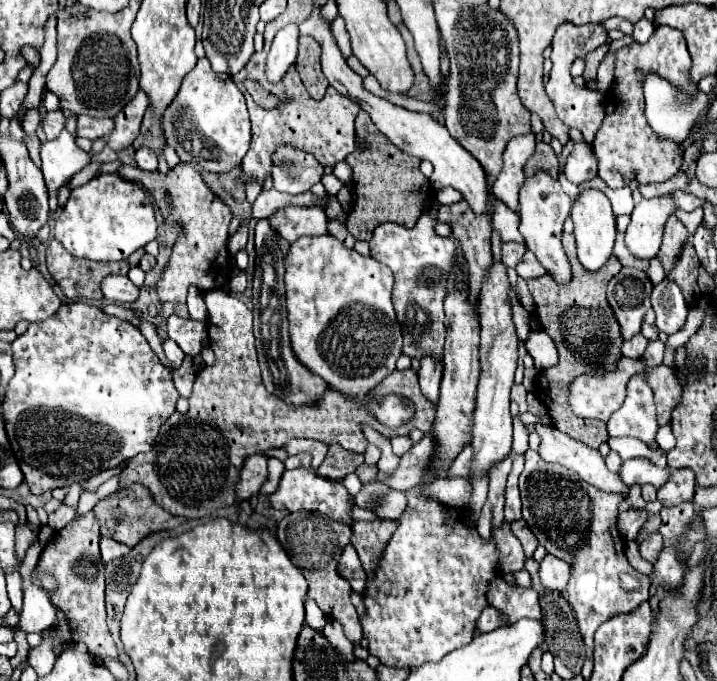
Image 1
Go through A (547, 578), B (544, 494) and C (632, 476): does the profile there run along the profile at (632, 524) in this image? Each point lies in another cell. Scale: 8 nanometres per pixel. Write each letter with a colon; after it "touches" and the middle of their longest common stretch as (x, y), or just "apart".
A: apart
B: touches (617, 527)
C: apart

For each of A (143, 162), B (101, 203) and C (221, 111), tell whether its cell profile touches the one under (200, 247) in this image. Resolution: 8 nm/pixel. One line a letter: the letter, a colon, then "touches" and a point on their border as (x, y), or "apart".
A: touches (145, 170)
B: touches (141, 187)
C: touches (188, 164)

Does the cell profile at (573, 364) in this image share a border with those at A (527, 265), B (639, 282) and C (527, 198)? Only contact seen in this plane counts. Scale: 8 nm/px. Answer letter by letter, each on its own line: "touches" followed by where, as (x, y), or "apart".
A: touches (536, 277)
B: touches (612, 307)
C: touches (567, 261)

